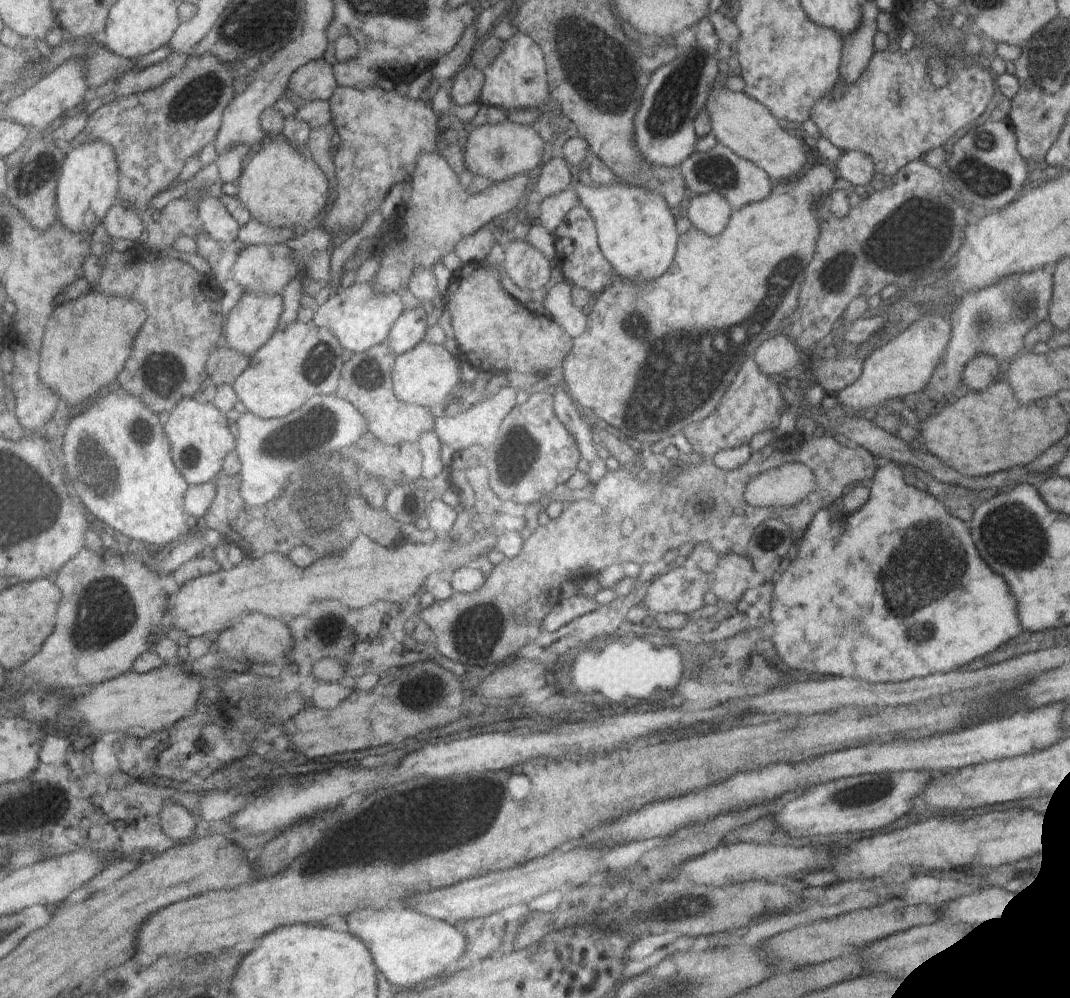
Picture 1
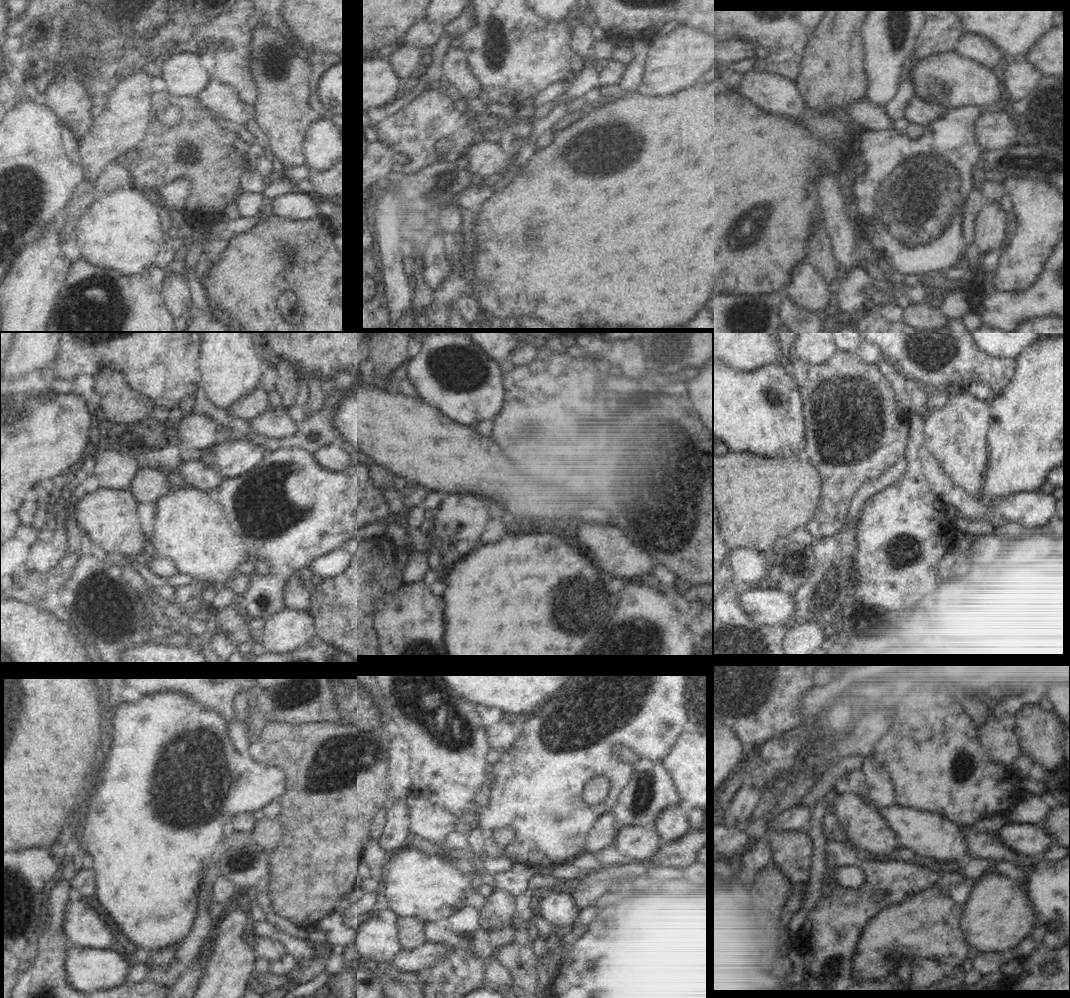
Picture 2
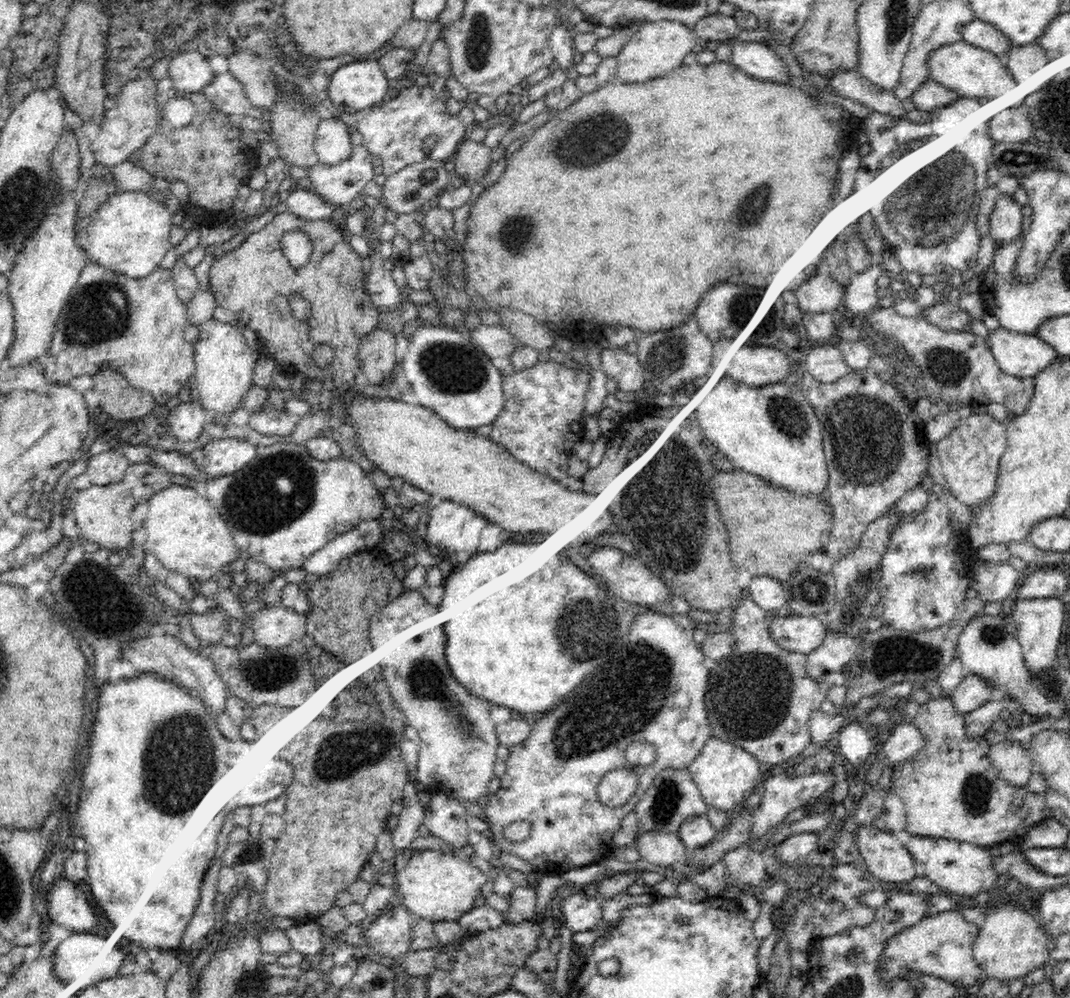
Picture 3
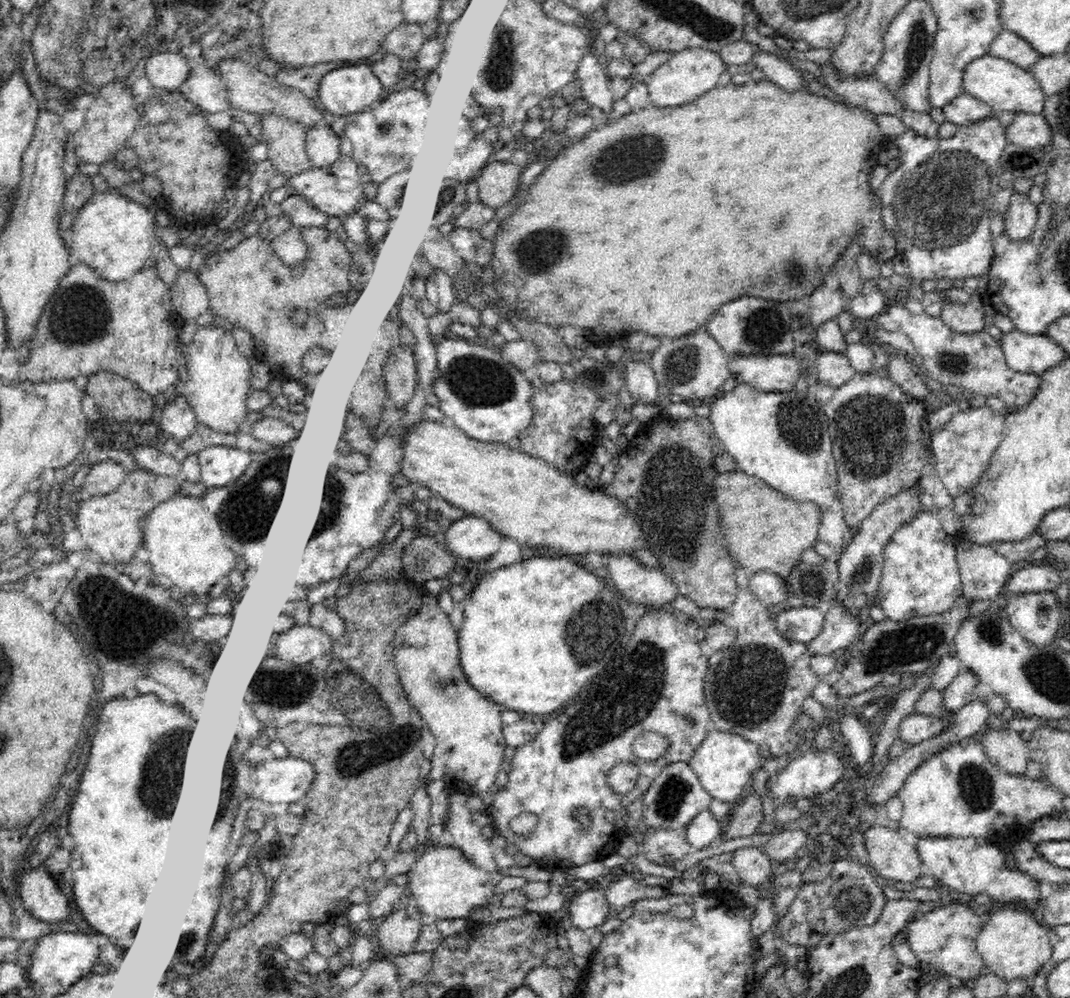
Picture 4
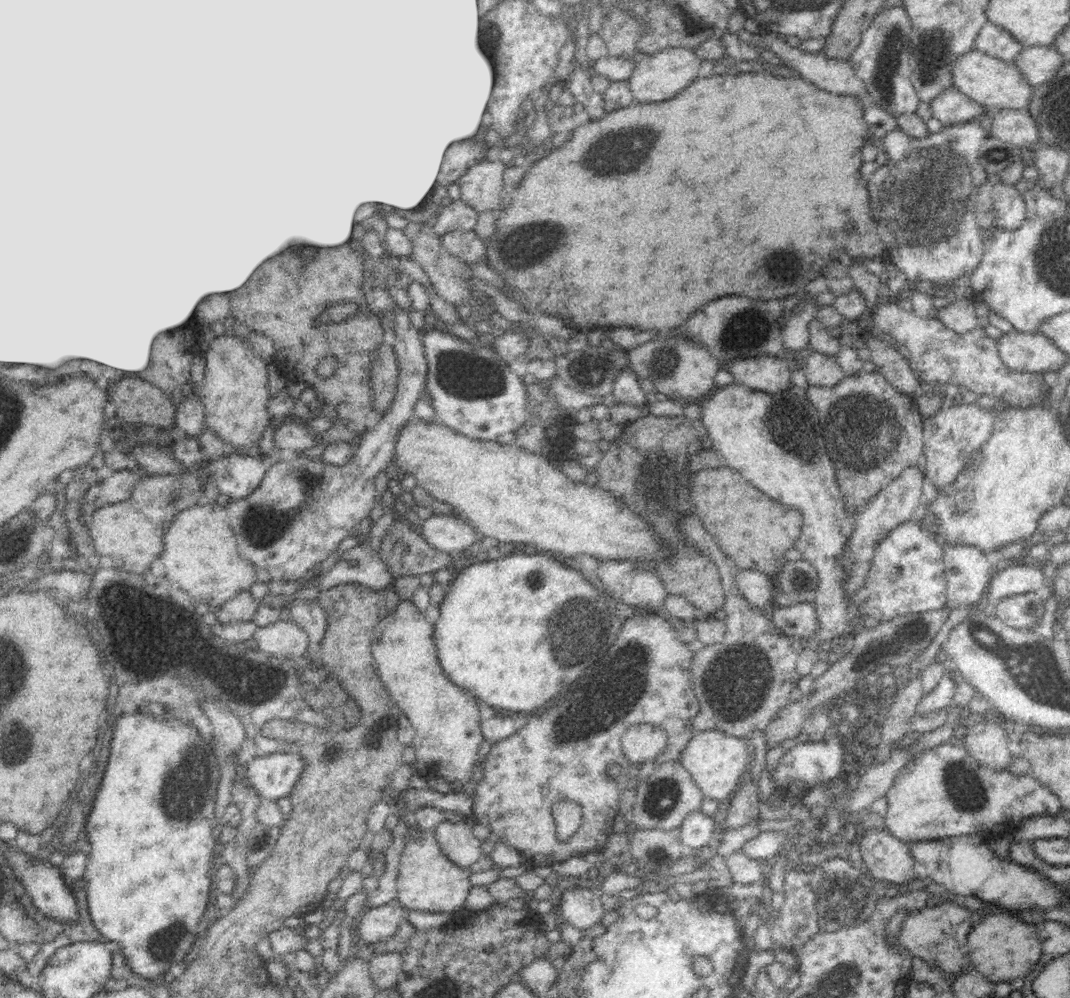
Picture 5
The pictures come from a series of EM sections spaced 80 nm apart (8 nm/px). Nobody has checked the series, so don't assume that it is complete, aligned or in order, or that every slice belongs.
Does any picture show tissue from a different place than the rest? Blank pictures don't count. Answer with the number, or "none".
1

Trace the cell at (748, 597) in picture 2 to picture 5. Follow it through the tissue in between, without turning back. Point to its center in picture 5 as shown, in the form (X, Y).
(798, 621)

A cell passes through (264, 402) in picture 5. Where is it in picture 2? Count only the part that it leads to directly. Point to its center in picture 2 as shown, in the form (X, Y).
(231, 368)

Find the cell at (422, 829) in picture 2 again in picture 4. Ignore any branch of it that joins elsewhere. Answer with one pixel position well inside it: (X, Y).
(468, 837)

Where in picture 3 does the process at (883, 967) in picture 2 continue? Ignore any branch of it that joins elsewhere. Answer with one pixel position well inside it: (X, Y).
(941, 945)

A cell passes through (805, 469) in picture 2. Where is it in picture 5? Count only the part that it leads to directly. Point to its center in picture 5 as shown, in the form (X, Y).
(755, 530)

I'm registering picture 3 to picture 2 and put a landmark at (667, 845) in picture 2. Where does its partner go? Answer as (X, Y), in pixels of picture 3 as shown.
(686, 847)

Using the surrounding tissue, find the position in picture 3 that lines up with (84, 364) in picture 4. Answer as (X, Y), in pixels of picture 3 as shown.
(95, 365)

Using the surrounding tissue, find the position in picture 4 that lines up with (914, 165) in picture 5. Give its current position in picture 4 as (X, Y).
(931, 171)

